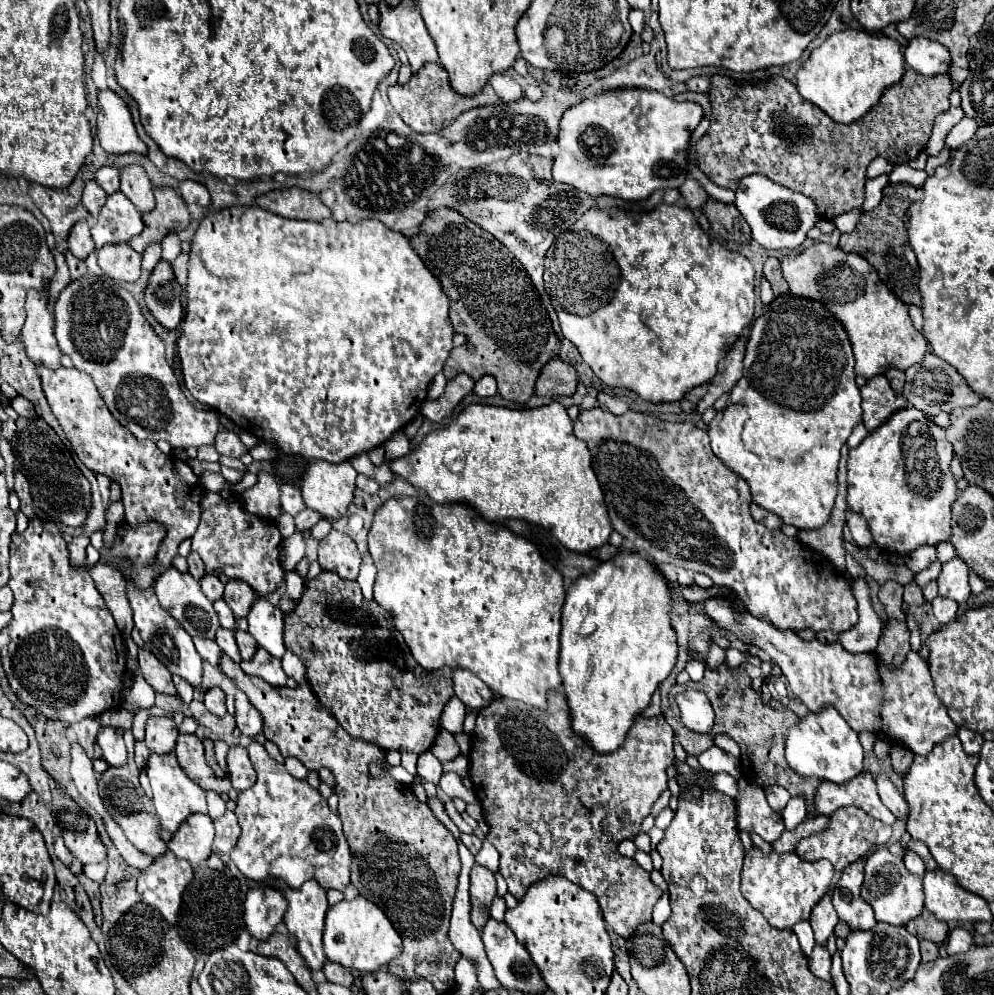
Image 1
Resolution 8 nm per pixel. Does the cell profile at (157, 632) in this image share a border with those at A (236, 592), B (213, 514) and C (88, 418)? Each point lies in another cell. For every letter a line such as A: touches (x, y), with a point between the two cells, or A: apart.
A: apart
B: apart
C: touches (138, 586)

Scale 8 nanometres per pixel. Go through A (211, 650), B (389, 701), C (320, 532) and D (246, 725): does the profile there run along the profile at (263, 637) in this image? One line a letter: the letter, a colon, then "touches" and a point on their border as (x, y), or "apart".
A: apart
B: touches (282, 634)
C: apart
D: apart

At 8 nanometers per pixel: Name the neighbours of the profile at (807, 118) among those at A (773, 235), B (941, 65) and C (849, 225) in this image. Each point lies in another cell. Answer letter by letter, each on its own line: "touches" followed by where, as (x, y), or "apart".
A: touches (783, 186)
B: touches (924, 74)
C: touches (845, 212)

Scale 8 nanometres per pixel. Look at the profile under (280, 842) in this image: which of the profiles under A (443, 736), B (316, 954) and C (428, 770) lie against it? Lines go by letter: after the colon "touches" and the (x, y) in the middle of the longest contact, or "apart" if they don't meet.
A: apart
B: touches (308, 880)
C: apart

